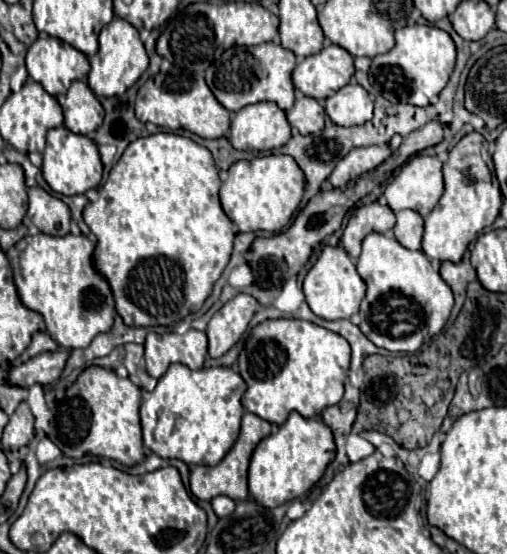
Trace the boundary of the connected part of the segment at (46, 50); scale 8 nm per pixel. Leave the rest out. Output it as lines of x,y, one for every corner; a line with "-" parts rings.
40,34
36,38
36,42
28,48
26,68
28,68
30,78
40,82
48,94
62,96
62,94
66,94
66,90
68,90
72,80
86,80
90,64
88,64
88,58
80,50
76,50
74,46
62,42
60,38
52,38
48,34

